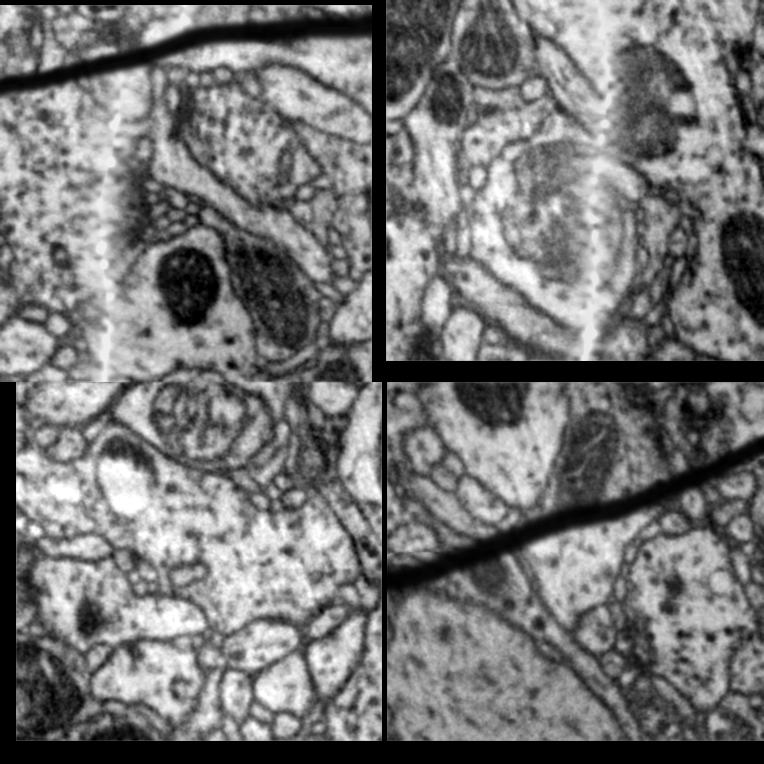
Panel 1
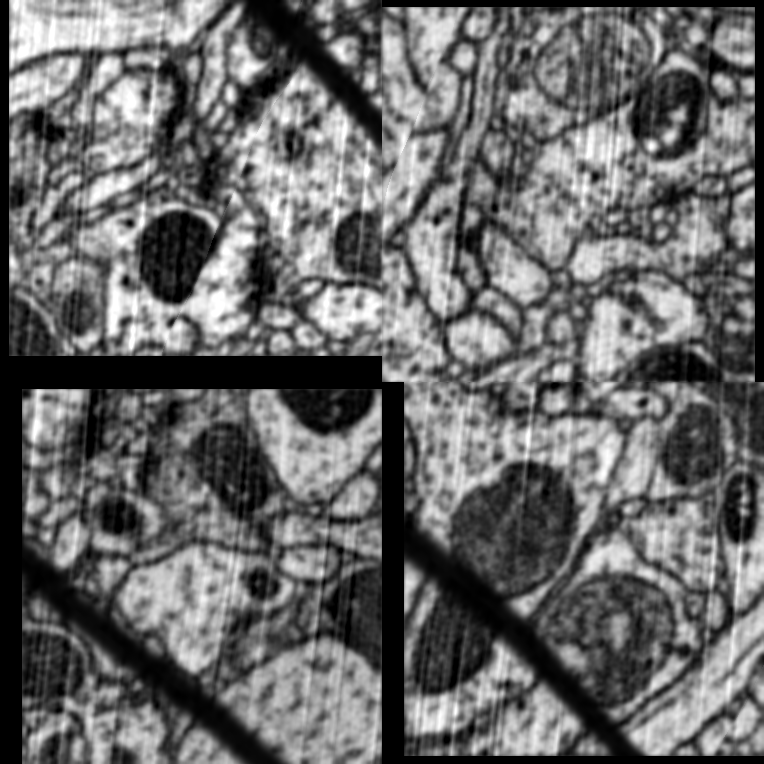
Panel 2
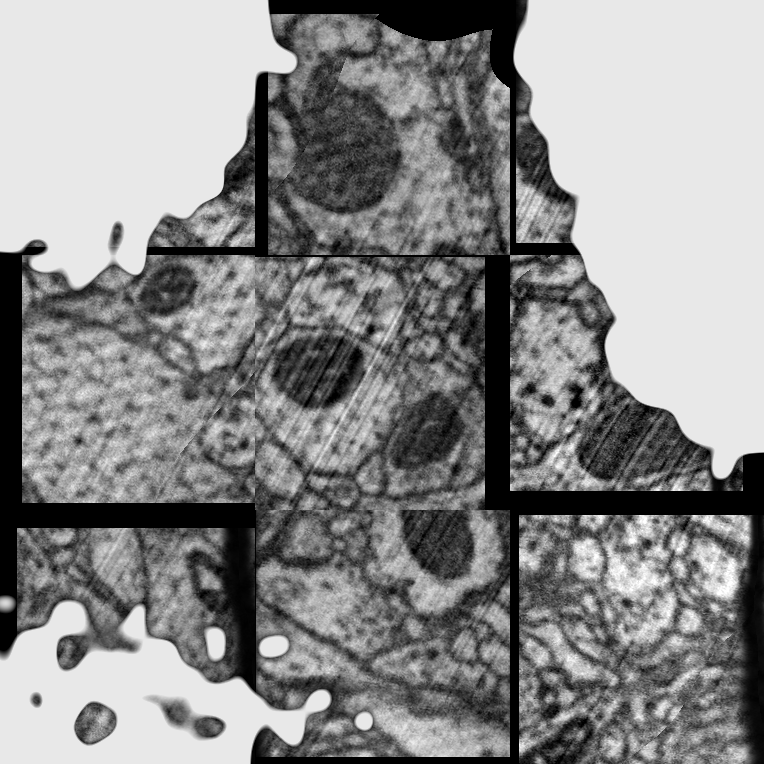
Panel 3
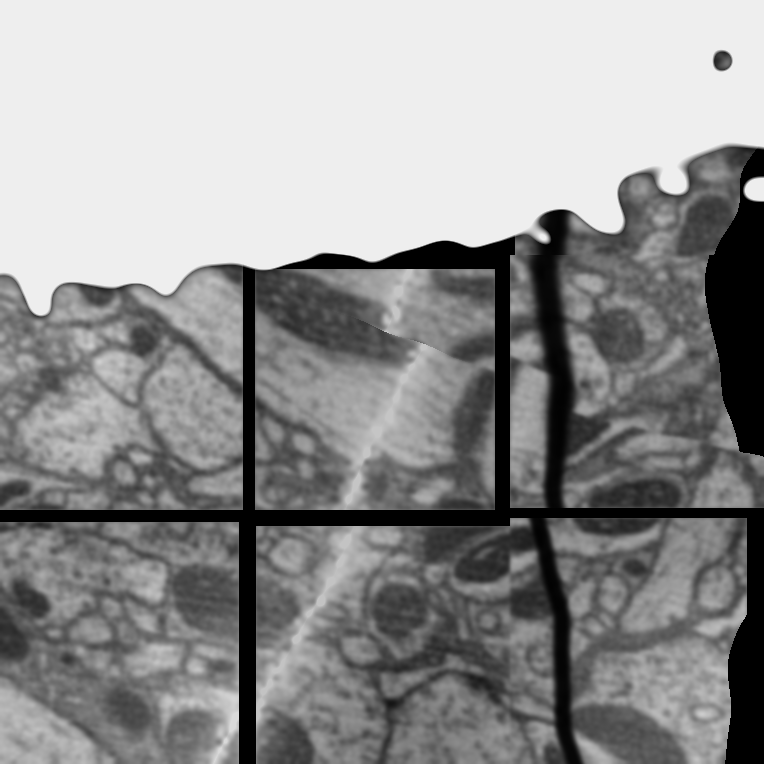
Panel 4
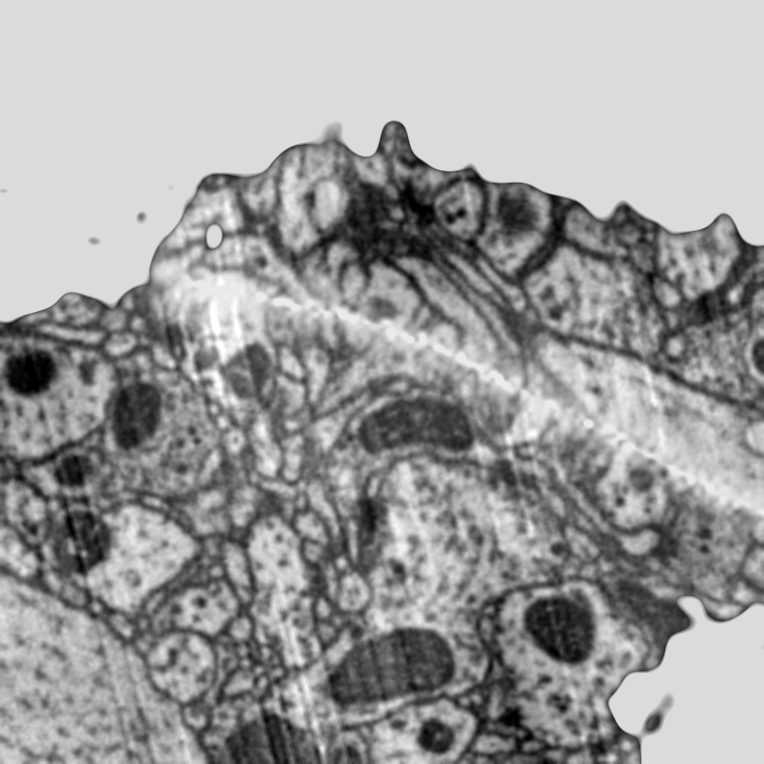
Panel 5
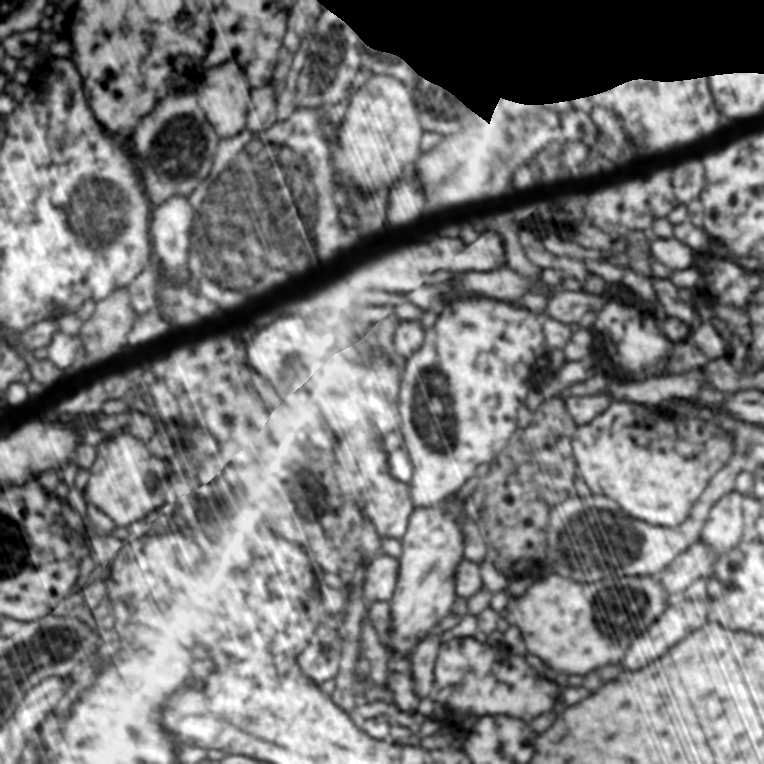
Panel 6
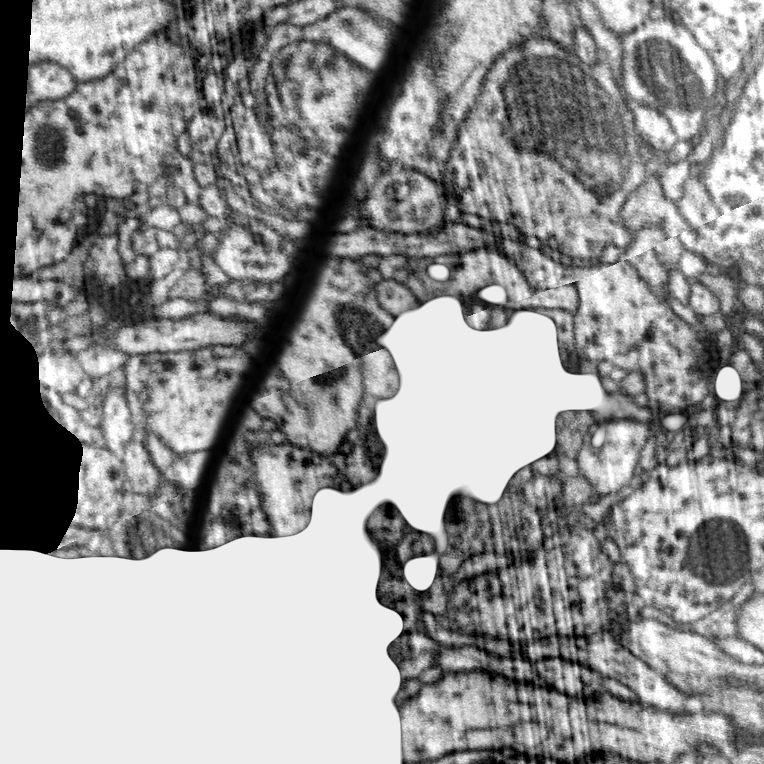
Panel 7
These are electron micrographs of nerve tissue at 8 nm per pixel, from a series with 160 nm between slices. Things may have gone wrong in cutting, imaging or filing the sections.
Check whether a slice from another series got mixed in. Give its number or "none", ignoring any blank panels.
4

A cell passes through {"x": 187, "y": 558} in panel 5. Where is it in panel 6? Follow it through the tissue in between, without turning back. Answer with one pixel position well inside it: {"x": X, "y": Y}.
{"x": 572, "y": 628}

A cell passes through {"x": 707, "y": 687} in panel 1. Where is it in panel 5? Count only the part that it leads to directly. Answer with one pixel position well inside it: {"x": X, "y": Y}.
{"x": 284, "y": 586}

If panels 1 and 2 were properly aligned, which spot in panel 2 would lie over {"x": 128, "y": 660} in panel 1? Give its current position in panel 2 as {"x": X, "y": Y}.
{"x": 663, "y": 302}

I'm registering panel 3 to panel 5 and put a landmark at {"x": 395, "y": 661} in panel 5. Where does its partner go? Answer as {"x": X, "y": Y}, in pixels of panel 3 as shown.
{"x": 661, "y": 428}

